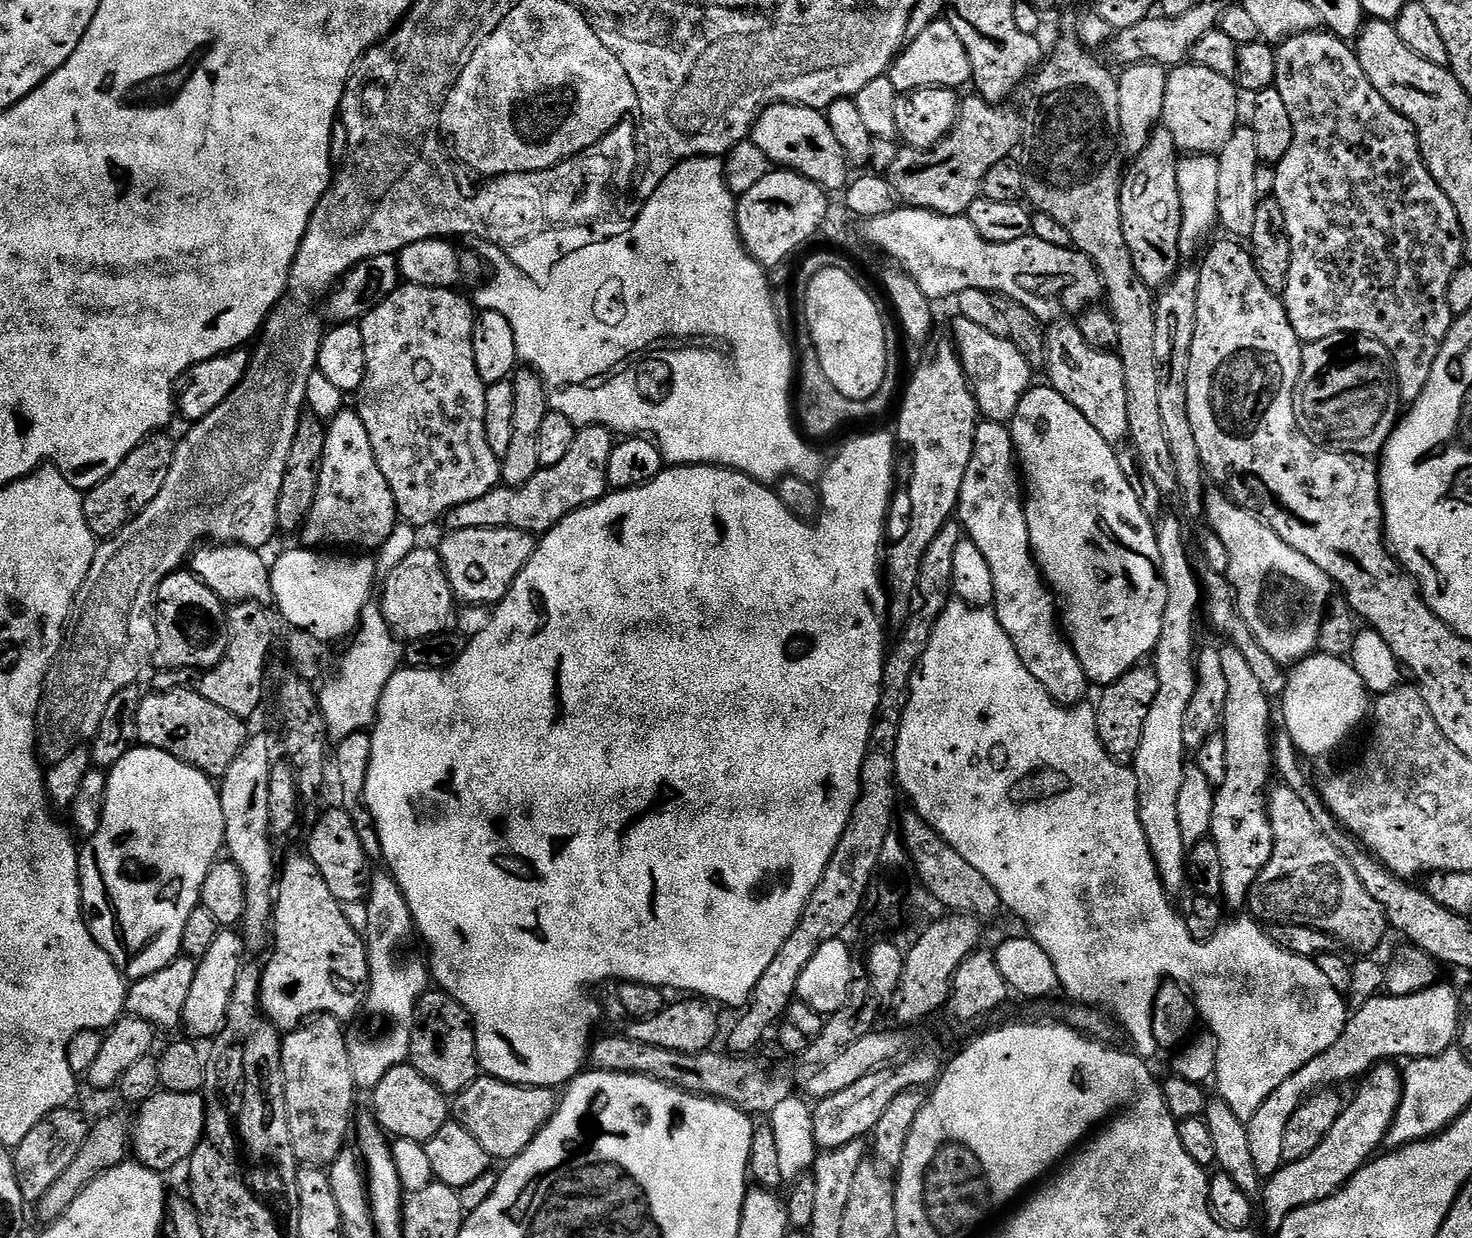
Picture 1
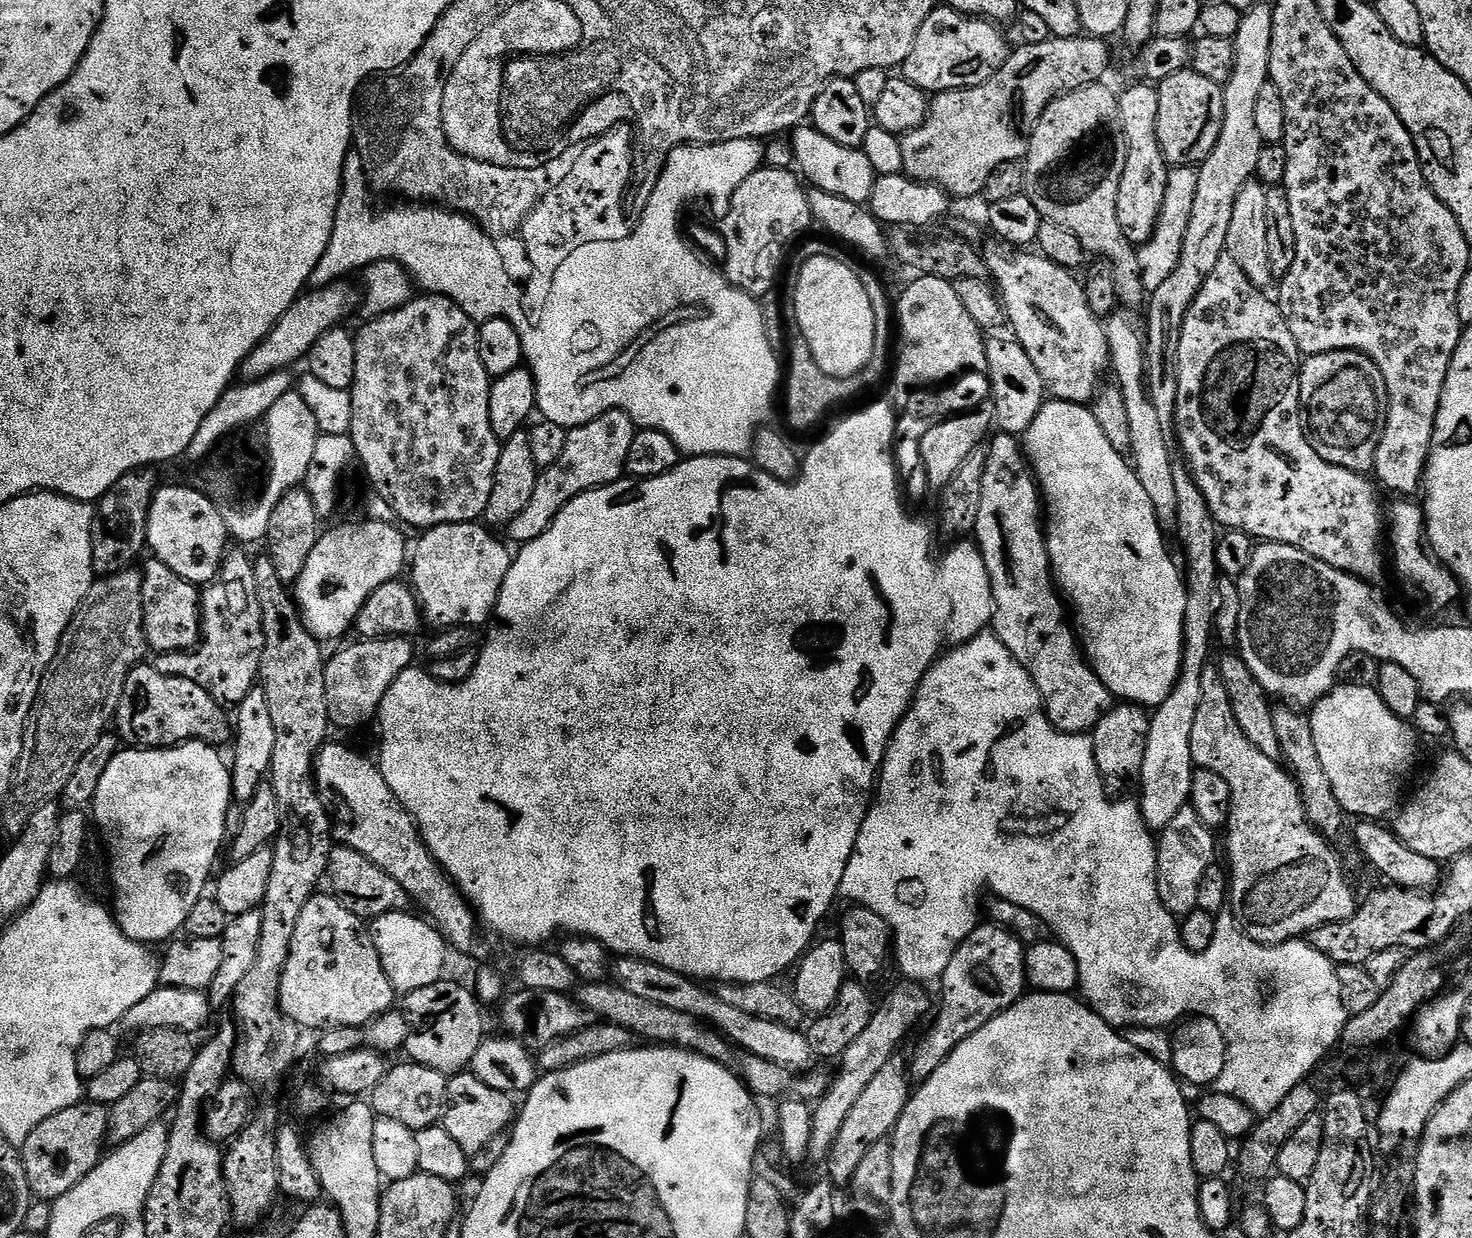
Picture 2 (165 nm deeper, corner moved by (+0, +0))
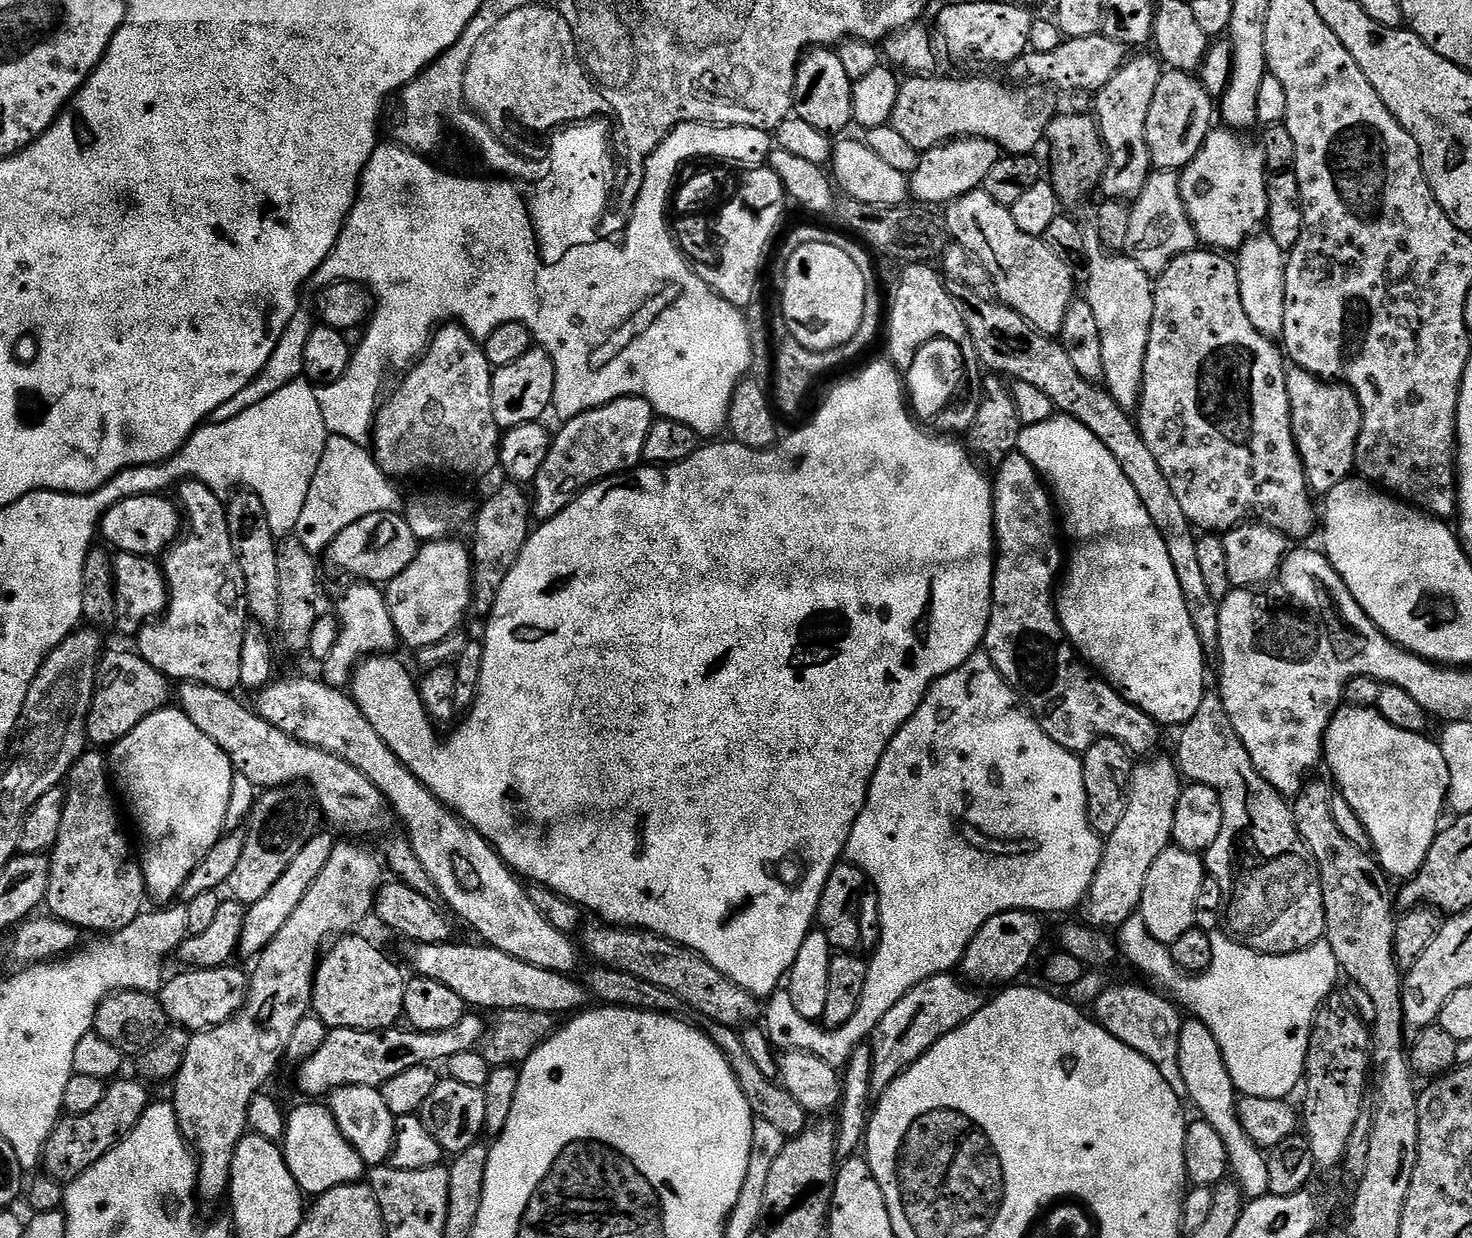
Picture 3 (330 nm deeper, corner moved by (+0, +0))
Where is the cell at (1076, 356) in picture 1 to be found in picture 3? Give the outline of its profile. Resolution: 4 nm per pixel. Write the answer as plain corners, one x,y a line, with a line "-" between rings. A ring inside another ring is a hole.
983,190
958,198
947,205
946,212
949,237
980,259
990,274
991,287
996,288
999,303
1022,314
1043,336
1059,337
1062,322
1066,322
1066,310
1074,299
1074,281
1070,270
1050,251
1050,246
1041,237
1018,230
1011,207
994,202

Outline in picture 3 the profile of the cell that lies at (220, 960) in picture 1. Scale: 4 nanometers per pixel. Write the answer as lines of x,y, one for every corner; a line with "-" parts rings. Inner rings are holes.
323,834
312,836
310,842
306,842
306,846
302,846
302,850
298,850
298,858
294,858
294,862
290,862
290,866
286,866
282,878
278,878
278,882
274,882
274,886
270,886
270,891
264,897
258,898
258,902
247,905
238,947
241,957
244,955
255,958
266,950
266,946
270,946
270,942
274,942
278,930
282,930
282,926
286,926
286,921
290,919
290,914
294,914
298,902
302,902
302,898
306,898
306,890
310,890
310,886
314,886
318,874
322,874
322,866
326,866
326,862
330,862
330,854
336,843
337,841
333,837
323,836

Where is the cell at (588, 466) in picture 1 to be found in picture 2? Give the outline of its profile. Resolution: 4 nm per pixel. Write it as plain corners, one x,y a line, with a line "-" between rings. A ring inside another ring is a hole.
617,408
603,412
589,424
571,429
566,438
566,450
562,450
562,458
549,468
543,469
536,477
534,494
530,497
530,506
518,514
506,526
507,539
513,545
523,546
534,542
552,524
552,519
574,498
583,492
601,488
621,479
626,472
626,458
630,454
630,445
634,442
638,426
626,414

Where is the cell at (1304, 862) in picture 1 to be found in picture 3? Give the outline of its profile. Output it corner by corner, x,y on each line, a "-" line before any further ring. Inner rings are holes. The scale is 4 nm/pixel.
1206,694
1202,698
1202,706
1198,706
1197,712
1194,713
1194,718
1190,718
1190,722
1183,725
1179,732
1180,745
1177,746
1176,752
1174,751
1174,759
1183,779
1193,784
1205,784
1212,787
1222,802
1222,830
1218,834
1214,846
1210,846
1206,853
1206,872
1209,877
1218,880
1222,890
1226,893
1226,928
1227,924
1229,928
1227,928
1227,931
1246,947
1267,956
1289,956
1292,952
1301,952
1303,948
1309,948
1311,944
1316,944
1319,940
1325,939
1326,914
1322,902
1320,871
1316,865
1316,860
1312,857
1312,851
1304,845
1304,840
1298,834
1289,801
1281,796
1278,790
1274,790
1274,786
1270,786
1270,782
1266,782
1266,778
1262,778
1258,774
1254,762
1250,762
1250,754
1246,754
1246,746
1242,746
1242,738
1238,738
1238,730
1234,730
1230,718
1226,714
1226,706
1222,702
1222,698
1218,694

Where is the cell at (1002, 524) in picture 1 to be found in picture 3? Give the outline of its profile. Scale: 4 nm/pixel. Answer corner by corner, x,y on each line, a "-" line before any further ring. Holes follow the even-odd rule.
1018,450
1008,455
998,465
995,472
996,476
994,475
994,479
992,480
992,509
994,510
994,526
992,530
996,533
996,573
992,579
992,613
990,614
988,629
984,635
983,651
987,652
990,662
994,662
994,666
1002,674
1005,682
1015,690
1017,696
1027,705
1032,715
1036,717
1036,721
1040,723
1042,730
1047,736
1054,738
1054,742
1058,742
1058,746
1062,746
1071,752
1082,754
1087,748
1094,746
1094,742
1098,742
1099,740
1117,740
1118,742
1122,742
1122,746
1128,748
1133,757
1144,758
1149,754
1155,753
1157,751
1157,749
1155,750
1156,743
1159,742
1160,732
1162,732
1161,725
1157,724
1152,717
1148,716
1142,710
1138,710
1138,706
1134,706
1130,702
1123,700
1109,686
1107,680
1097,675
1085,661
1080,659
1076,649
1072,647
1072,643
1064,635
1064,627
1060,624
1060,619
1056,613
1056,601
1054,599
1054,589
1057,587
1058,577
1062,572
1062,552
1060,556
1060,540
1056,537
1056,528
1058,532
1058,516
1054,511
1054,500
1050,495
1049,489
1046,487
1044,481
1041,480
1040,474
1030,462
1030,458
1026,458

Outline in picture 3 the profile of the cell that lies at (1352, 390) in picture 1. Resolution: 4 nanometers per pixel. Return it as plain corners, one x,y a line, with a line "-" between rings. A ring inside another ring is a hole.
1295,366
1286,371
1286,394
1290,394
1292,433
1300,461
1304,464
1304,477
1308,480
1308,488
1323,498
1338,486
1338,482
1353,475
1356,443
1364,425
1364,407
1360,405
1356,391
1348,385
1319,380
1314,374

